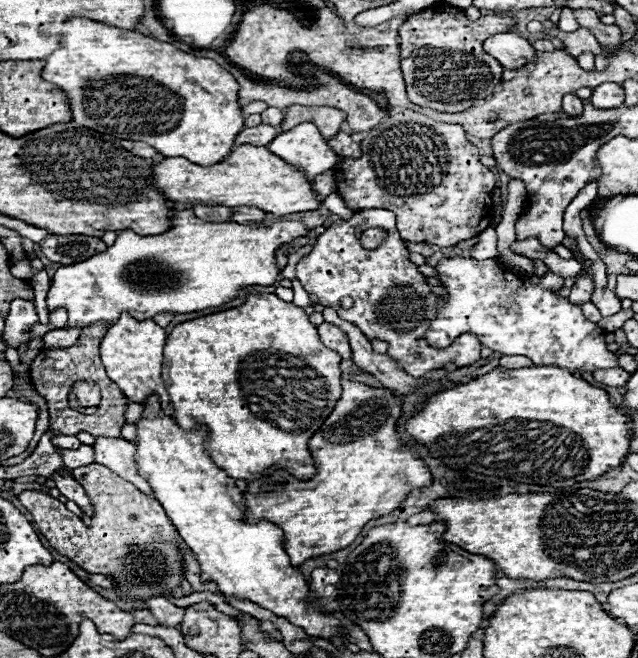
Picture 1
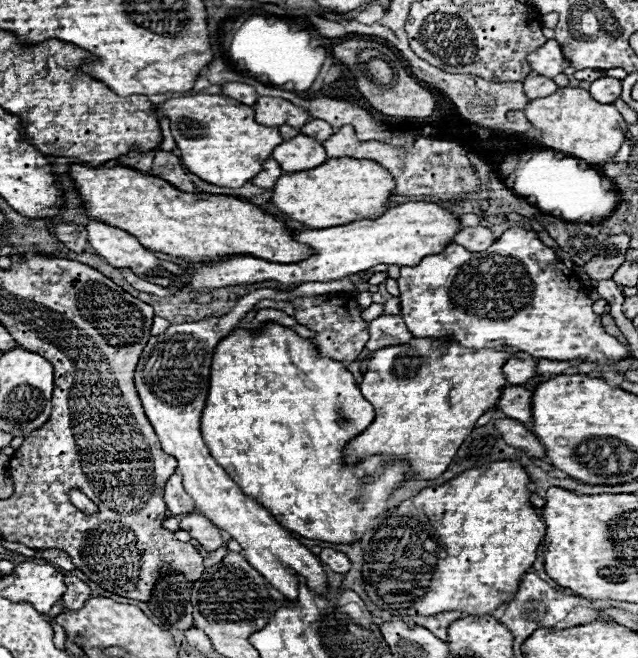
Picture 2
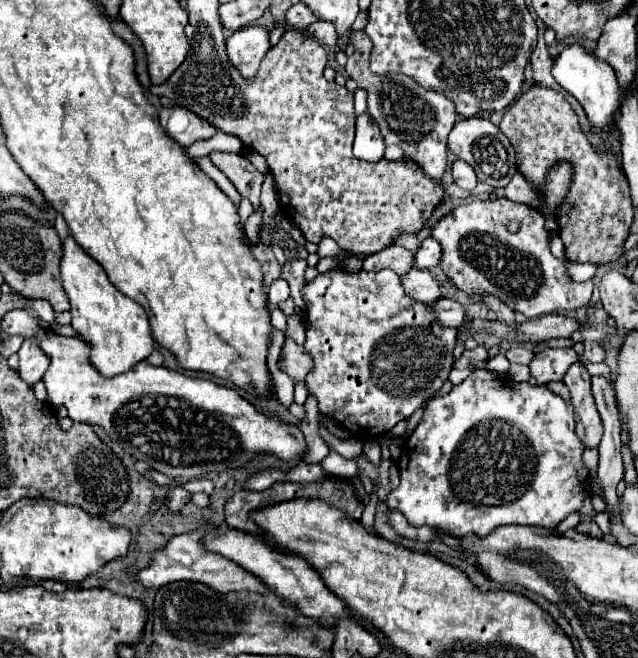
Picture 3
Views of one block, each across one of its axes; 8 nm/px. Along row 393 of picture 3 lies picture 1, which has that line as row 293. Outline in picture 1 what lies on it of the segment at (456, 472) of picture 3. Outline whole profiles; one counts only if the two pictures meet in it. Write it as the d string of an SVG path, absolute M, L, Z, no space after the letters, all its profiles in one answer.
M446 258L440 260L438 266L438 280L448 290L448 298L440 298L438 302L438 316L428 326L428 342L434 348L450 346L460 334L472 332L480 338L480 342L494 352L506 356L528 356L536 366L558 366L566 370L580 370L580 372L594 372L600 368L614 368L618 366L618 356L606 348L604 342L604 328L596 326L594 322L586 320L580 306L570 304L568 298L554 294L562 288L564 278L548 272L538 286L530 284L528 276L520 276L510 272L500 260L474 260L474 258Z

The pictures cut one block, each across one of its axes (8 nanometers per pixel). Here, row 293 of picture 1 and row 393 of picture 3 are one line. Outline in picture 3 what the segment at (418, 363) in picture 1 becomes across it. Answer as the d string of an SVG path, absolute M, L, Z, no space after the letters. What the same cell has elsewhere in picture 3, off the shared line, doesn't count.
M334 268L304 284L302 298L306 322L304 348L314 362L304 378L308 394L316 396L318 412L322 416L338 422L352 436L374 440L390 432L400 420L410 418L412 412L448 380L454 362L452 350L458 336L456 328L438 324L428 304L412 300L404 292L396 272L348 272L344 268Z

